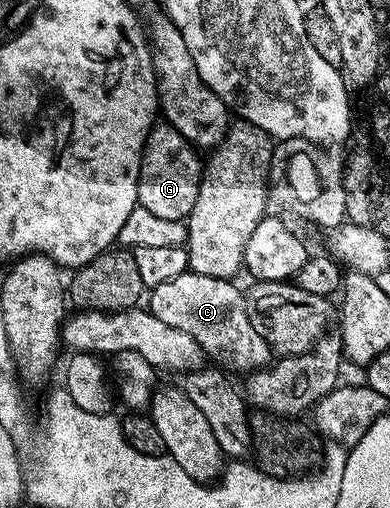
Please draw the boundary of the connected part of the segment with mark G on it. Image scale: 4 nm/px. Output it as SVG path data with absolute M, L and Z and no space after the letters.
M164 120L157 121L144 148L140 161L140 179L136 201L142 208L162 216L165 220L184 220L198 200L198 188L202 173L202 158L191 145L186 144L182 135Z

